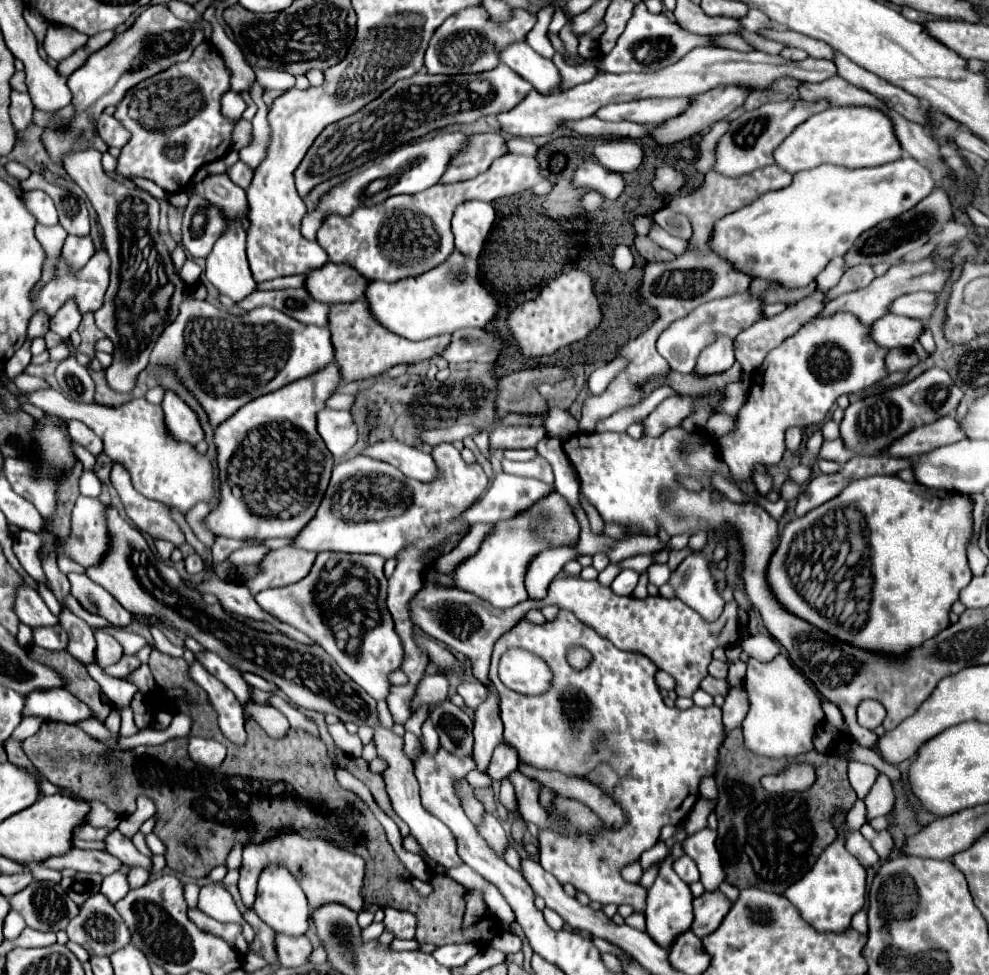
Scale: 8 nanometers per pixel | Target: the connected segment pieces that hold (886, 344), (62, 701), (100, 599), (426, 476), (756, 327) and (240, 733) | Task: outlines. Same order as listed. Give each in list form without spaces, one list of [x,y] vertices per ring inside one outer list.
[[[884,315],[870,327],[870,337],[878,347],[892,349],[892,347],[912,347],[914,341],[920,337],[922,321],[898,317],[898,315]]]
[[[60,687],[56,691],[32,691],[32,695],[26,697],[24,715],[62,723],[76,723],[90,717],[92,713],[80,699]]]
[[[68,573],[68,579],[72,585],[72,595],[84,605],[84,609],[102,615],[116,627],[128,627],[132,622],[132,613],[124,611],[124,607],[120,607],[120,603],[104,591],[104,587],[96,587],[86,573]]]
[[[380,441],[380,443],[364,449],[362,453],[368,457],[374,457],[374,459],[382,459],[386,463],[392,463],[406,477],[422,481],[422,483],[432,483],[434,479],[440,477],[432,455],[422,453],[420,449],[408,447],[398,441]]]
[[[814,291],[808,299],[802,299],[796,303],[796,307],[788,307],[782,315],[776,315],[774,319],[764,317],[762,321],[756,321],[752,327],[744,329],[736,339],[736,361],[744,367],[744,371],[754,371],[756,367],[760,367],[760,363],[764,361],[764,357],[768,355],[768,351],[772,351],[774,347],[778,347],[786,337],[794,335],[804,323],[808,323],[808,319],[812,319],[818,311],[822,311],[824,307],[824,293],[822,291]]]
[[[196,661],[190,665],[188,675],[194,683],[198,683],[208,693],[208,701],[218,713],[218,727],[222,735],[236,745],[244,745],[246,743],[244,713],[234,693],[228,687],[224,687],[224,683],[220,683],[214,675],[204,671],[204,667],[200,667],[200,663]]]

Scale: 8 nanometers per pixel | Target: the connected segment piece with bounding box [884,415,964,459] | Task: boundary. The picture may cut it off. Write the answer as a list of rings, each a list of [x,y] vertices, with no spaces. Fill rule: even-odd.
[[[948,415],[944,419],[938,419],[936,423],[930,423],[928,427],[916,427],[916,431],[902,435],[900,439],[896,439],[896,443],[892,443],[892,447],[888,447],[888,451],[884,451],[884,455],[902,459],[918,457],[922,453],[928,453],[942,445],[956,443],[960,439],[964,439],[964,433],[960,431],[956,419]]]

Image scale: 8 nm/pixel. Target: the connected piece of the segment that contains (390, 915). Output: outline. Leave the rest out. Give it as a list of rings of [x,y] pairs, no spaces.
[[[384,909],[384,929],[394,933],[396,939],[414,939],[414,929],[416,929],[416,917],[408,911],[398,911],[398,909]]]

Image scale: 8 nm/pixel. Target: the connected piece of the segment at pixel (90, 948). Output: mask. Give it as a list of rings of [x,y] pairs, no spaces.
[[[96,893],[66,927],[68,939],[82,945],[90,955],[112,955],[130,945],[130,931],[114,905]]]

